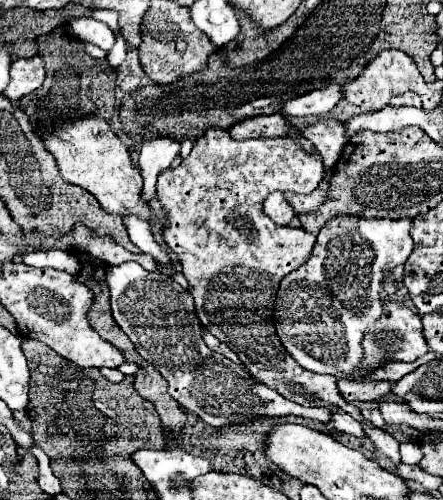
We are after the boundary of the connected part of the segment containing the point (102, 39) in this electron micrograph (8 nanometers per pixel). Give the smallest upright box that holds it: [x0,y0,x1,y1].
[66,18,115,52]

